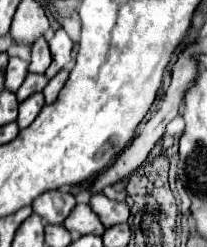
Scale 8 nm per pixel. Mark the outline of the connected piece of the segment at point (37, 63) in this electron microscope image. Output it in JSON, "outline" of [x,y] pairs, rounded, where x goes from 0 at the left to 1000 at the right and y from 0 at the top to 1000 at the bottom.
{"outline":[[[188,150],[169,174],[159,174],[159,198],[150,198],[150,255],[140,255],[140,287],[150,296],[217,296],[217,279],[237,271],[246,255],[246,215],[237,215],[237,182],[208,150]]]}

